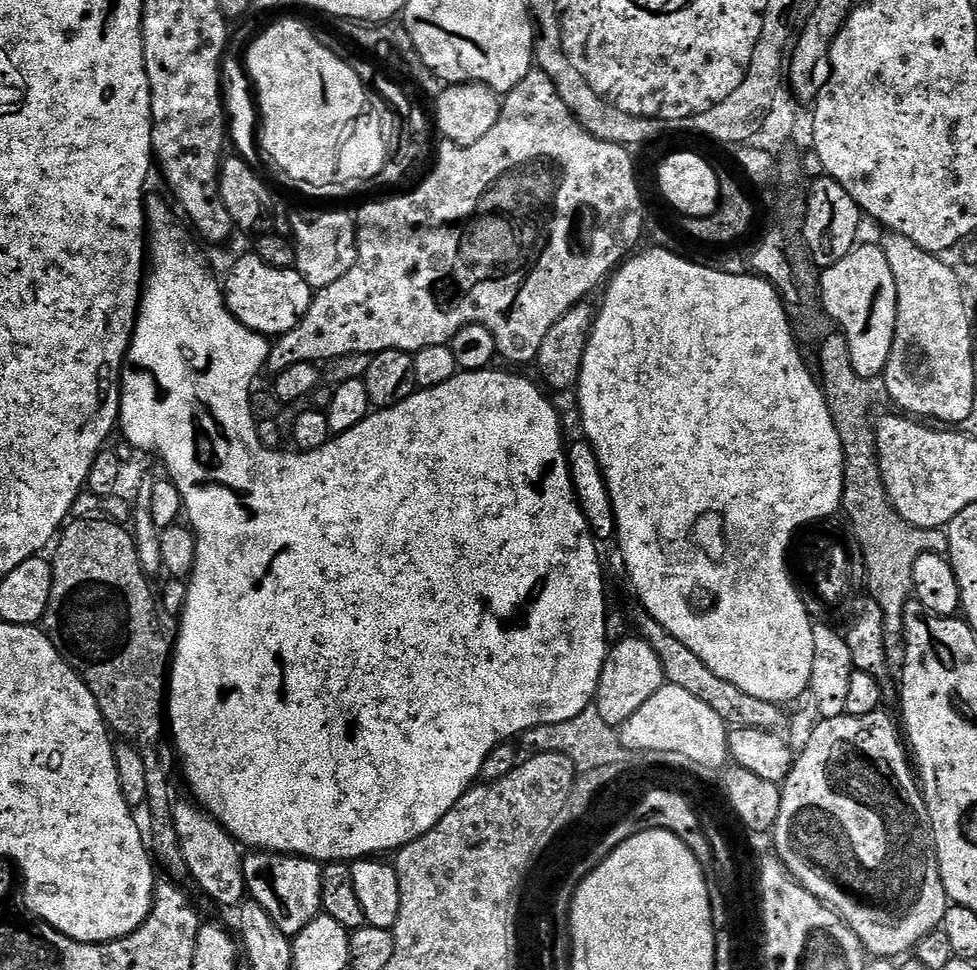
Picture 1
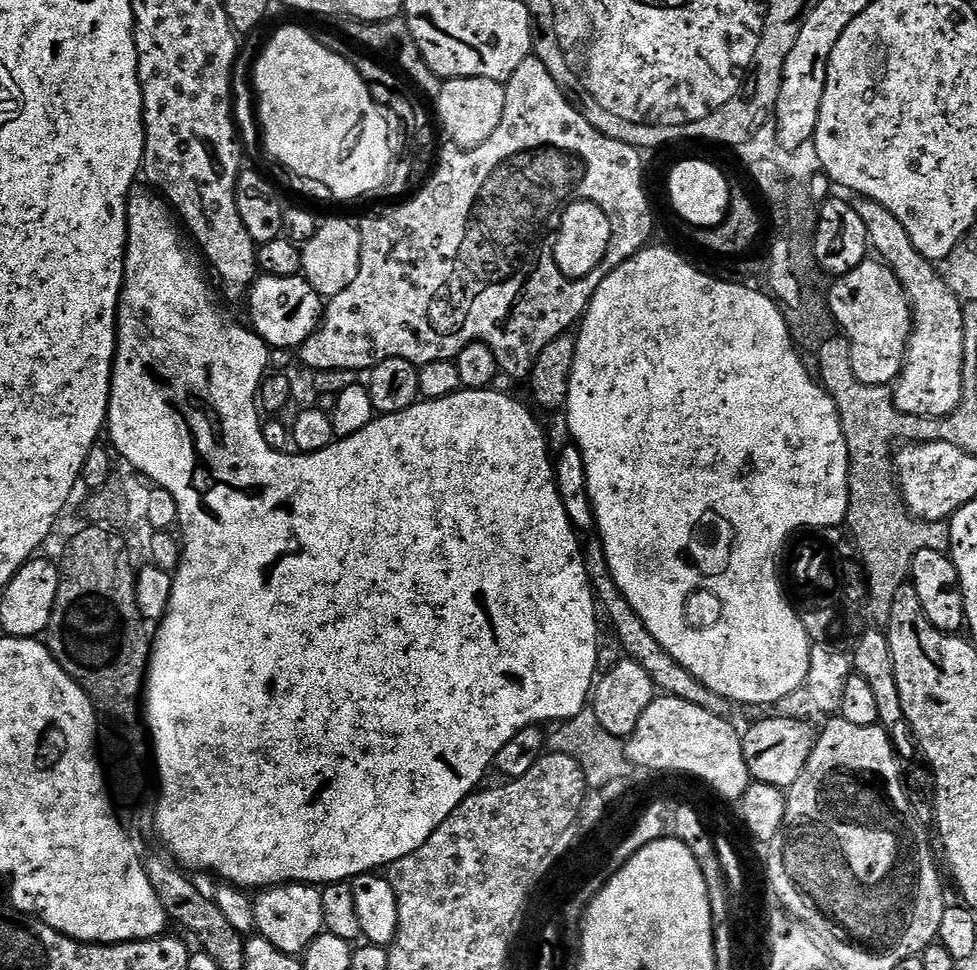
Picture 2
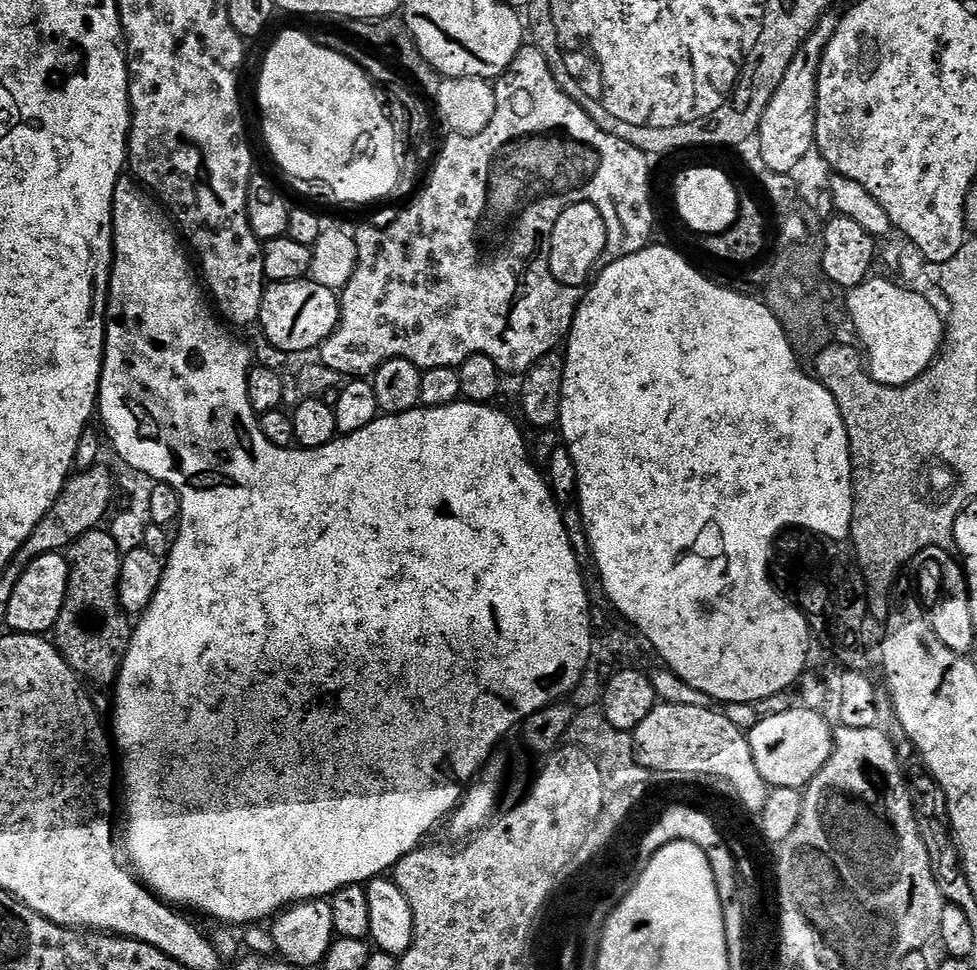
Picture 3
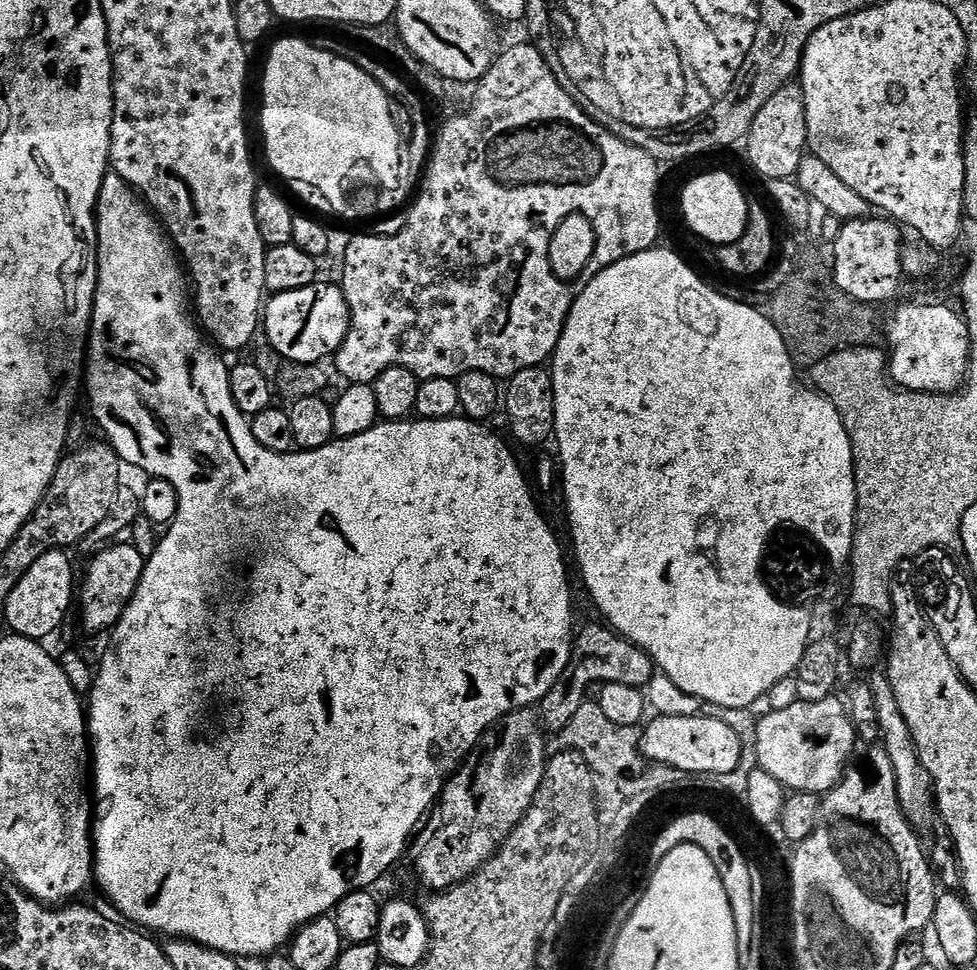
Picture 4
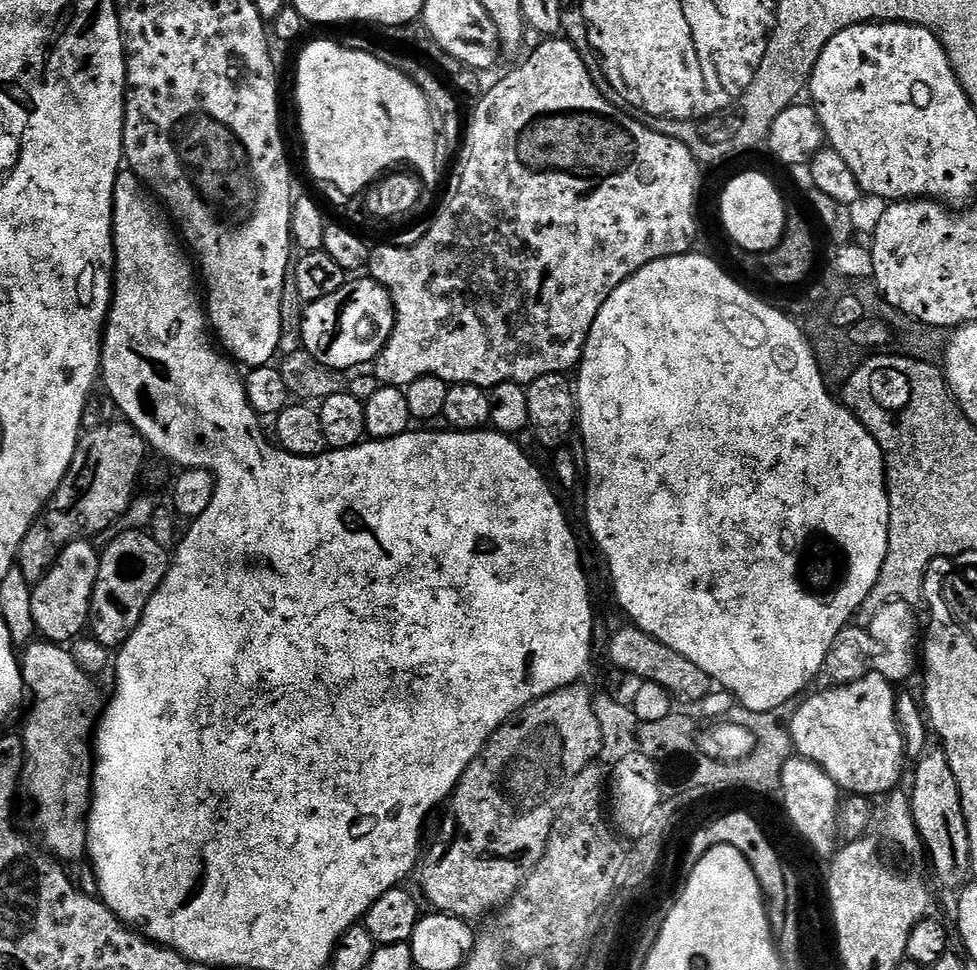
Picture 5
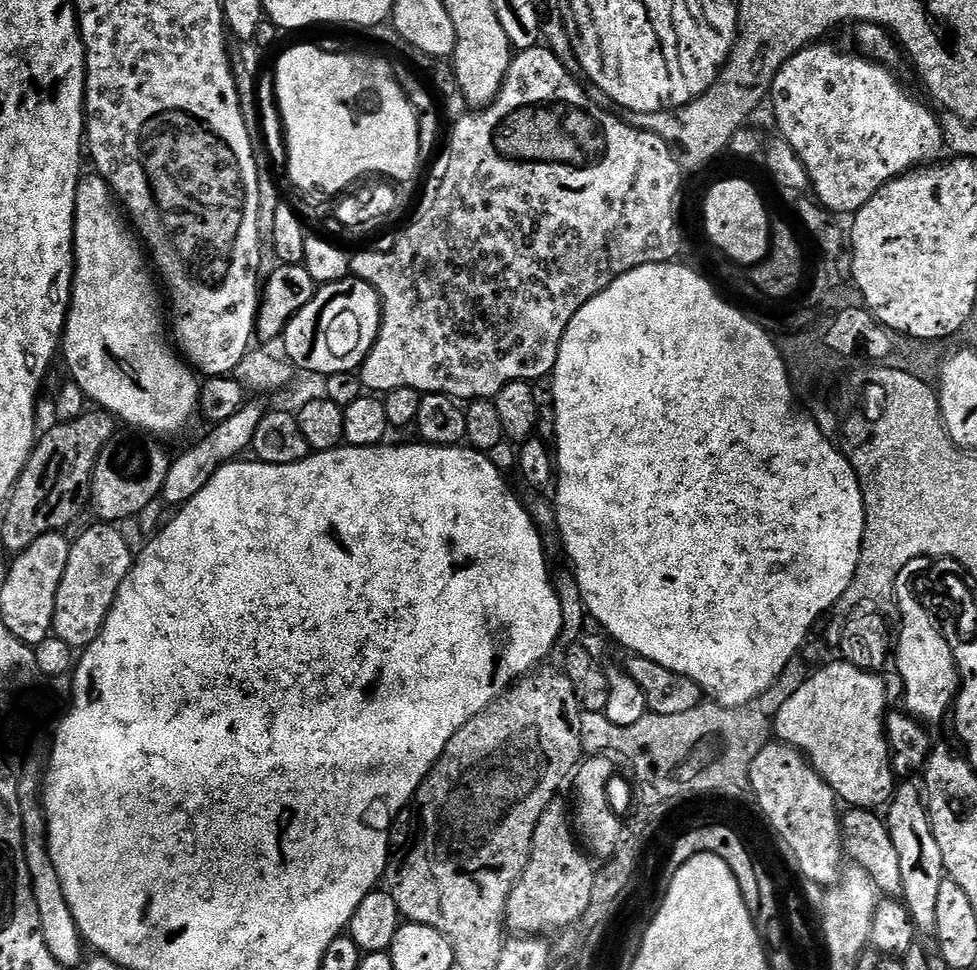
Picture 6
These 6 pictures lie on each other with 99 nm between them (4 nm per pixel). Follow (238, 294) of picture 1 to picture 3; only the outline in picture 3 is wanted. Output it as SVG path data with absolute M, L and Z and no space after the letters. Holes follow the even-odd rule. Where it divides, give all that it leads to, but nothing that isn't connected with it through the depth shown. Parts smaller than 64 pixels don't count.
M311 278L269 283L264 289L258 324L259 327L264 327L265 338L280 352L308 352L311 348L312 351L319 349L340 325L340 296L336 290L327 289Z

